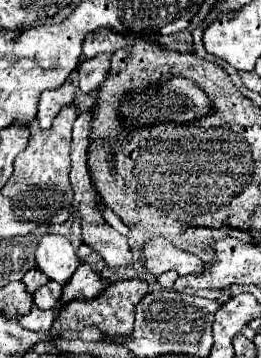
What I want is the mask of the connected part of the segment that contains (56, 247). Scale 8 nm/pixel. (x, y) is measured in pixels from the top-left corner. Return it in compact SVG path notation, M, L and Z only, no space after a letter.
M59 234L43 236L37 244L35 258L39 268L59 284L67 282L79 266L79 258L75 254L73 244Z

